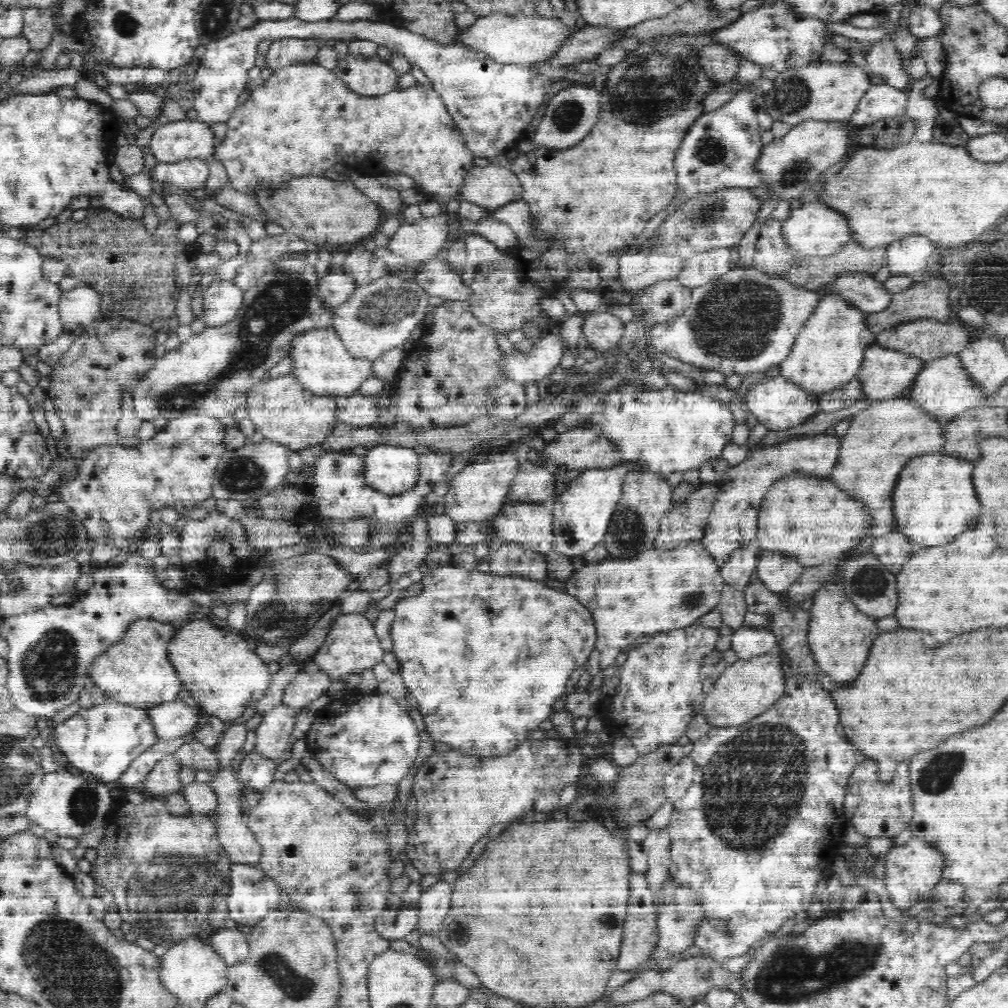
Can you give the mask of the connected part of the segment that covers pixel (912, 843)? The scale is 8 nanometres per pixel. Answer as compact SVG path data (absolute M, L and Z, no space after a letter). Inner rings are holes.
M923 837L908 840L903 846L895 846L884 855L876 868L884 872L885 884L890 892L891 902L896 908L910 909L915 903L924 900L930 891L942 880L946 868L946 854L930 845Z

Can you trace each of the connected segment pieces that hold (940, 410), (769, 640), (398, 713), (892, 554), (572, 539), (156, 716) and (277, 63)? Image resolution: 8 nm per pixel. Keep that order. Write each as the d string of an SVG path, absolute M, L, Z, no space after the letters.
M958 353L928 361L926 368L914 382L914 388L909 394L908 397L918 400L918 404L921 404L922 408L927 408L932 414L936 414L936 418L942 420L942 424L952 422L954 416L964 411L986 407L987 400L991 395L982 385L978 385L978 381L974 381L974 377L968 373L968 369L962 363L962 357Z
M740 627L733 632L731 650L739 658L752 658L770 651L776 645L772 631L765 627Z
M386 693L344 695L330 700L317 710L315 720L305 735L310 752L328 772L349 788L362 786L380 786L380 784L397 784L410 772L418 756L419 731L404 707L400 707L392 696Z
M892 530L884 536L880 534L878 538L874 538L869 551L873 552L890 572L898 574L908 554L912 554L912 542L908 540L908 536Z
M627 463L614 468L590 468L568 483L567 489L549 503L553 514L552 551L572 558L604 542L628 472Z
M177 697L151 707L149 713L159 738L168 740L192 732L204 712L199 704L193 708Z
M314 38L274 39L264 54L267 67L277 71L294 62L313 60L321 43Z

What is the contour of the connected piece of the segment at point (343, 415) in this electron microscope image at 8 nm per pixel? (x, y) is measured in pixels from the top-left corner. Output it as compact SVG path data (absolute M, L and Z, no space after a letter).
M360 392L338 396L338 421L356 427L364 427L378 422L381 416L378 398L380 396L366 396Z

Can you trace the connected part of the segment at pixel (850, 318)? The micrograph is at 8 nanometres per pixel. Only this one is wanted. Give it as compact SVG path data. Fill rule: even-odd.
M828 289L821 295L813 315L802 325L790 355L781 363L781 376L816 393L826 393L838 389L851 380L860 370L866 349L875 344L877 334L872 332L867 320L868 312L854 306L841 292Z

